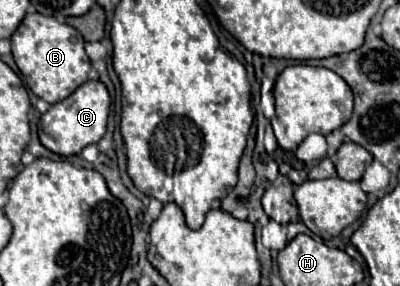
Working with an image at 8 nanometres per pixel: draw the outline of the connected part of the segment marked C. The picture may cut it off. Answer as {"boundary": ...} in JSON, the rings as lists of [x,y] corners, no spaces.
{"boundary":[[[87,81],[77,91],[73,91],[67,99],[51,105],[49,111],[41,115],[39,139],[49,151],[57,155],[63,155],[63,157],[79,155],[83,147],[91,143],[99,143],[99,139],[105,135],[109,107],[111,107],[111,97],[107,87],[101,81]]]}

